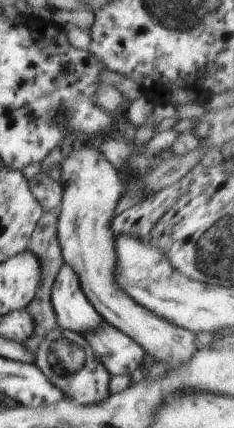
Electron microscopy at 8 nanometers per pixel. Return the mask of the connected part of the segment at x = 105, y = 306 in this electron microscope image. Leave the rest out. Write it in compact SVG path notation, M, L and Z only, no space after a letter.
M76 144L59 167L63 191L58 208L57 237L64 262L76 270L83 293L104 321L132 338L155 362L166 362L169 370L181 367L197 353L196 334L184 330L184 327L174 326L164 318L150 318L154 313L136 304L128 294L124 294L124 290L120 290L120 286L116 286L114 280L117 252L111 222L125 189L119 172L96 148L80 144Z

